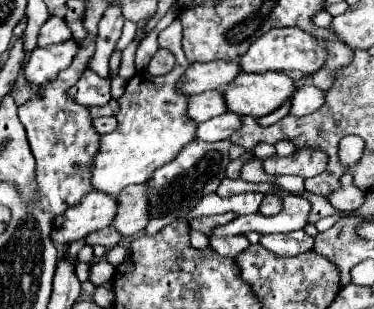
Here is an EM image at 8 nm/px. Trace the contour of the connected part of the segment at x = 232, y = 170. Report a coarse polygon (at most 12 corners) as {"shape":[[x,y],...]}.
{"shape":[[252,152],[228,164],[226,176],[238,180],[240,170],[248,160],[256,158]]}

